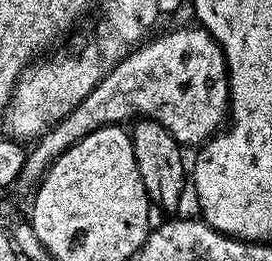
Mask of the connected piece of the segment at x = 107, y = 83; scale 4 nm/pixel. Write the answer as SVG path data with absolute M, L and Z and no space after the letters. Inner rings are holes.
M193 26L176 28L151 40L133 47L62 122L28 148L26 166L20 175L23 183L39 185L54 161L66 154L74 142L106 124L123 125L123 120L131 121L137 114L166 126L181 146L203 146L221 131L229 115L228 67L215 38L205 28Z

